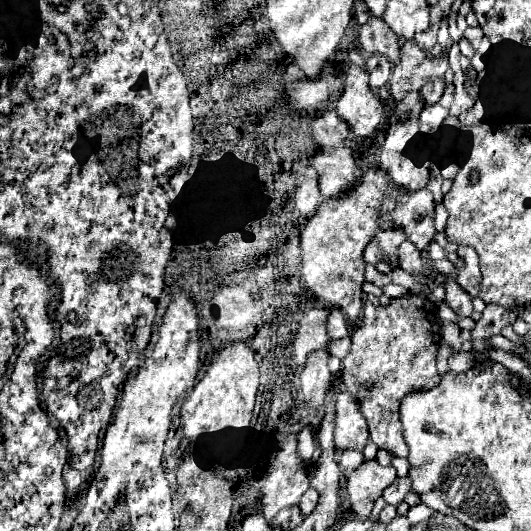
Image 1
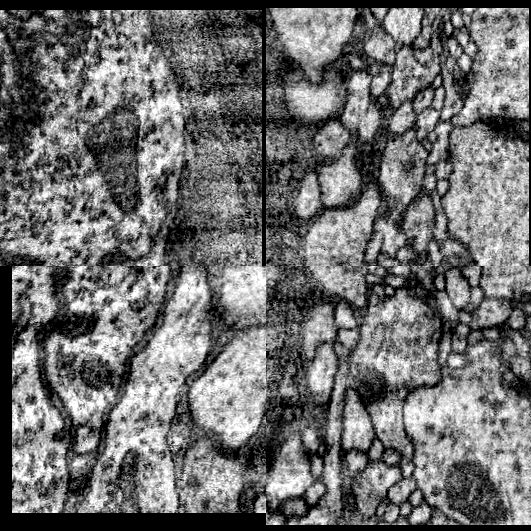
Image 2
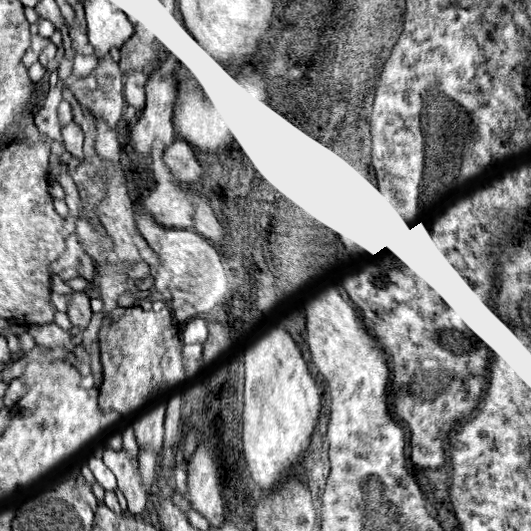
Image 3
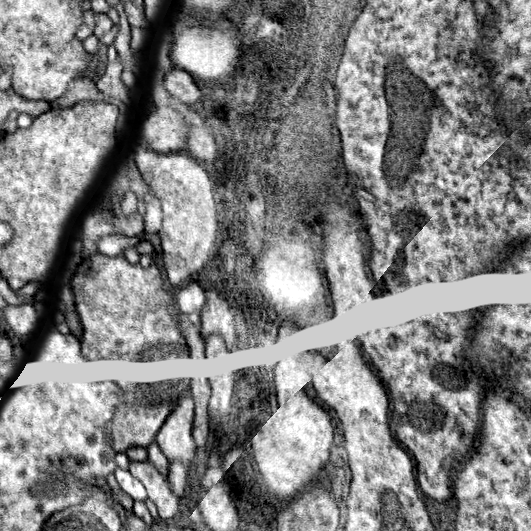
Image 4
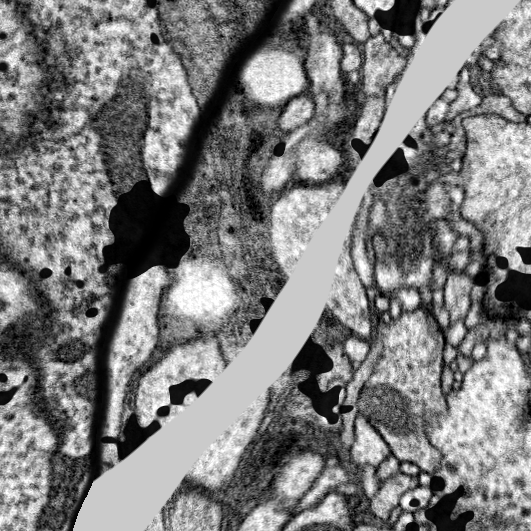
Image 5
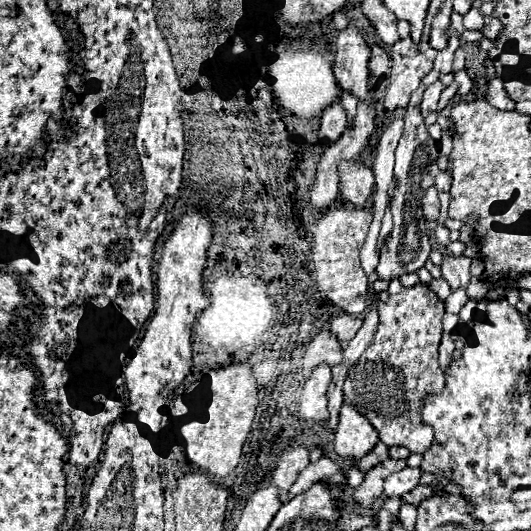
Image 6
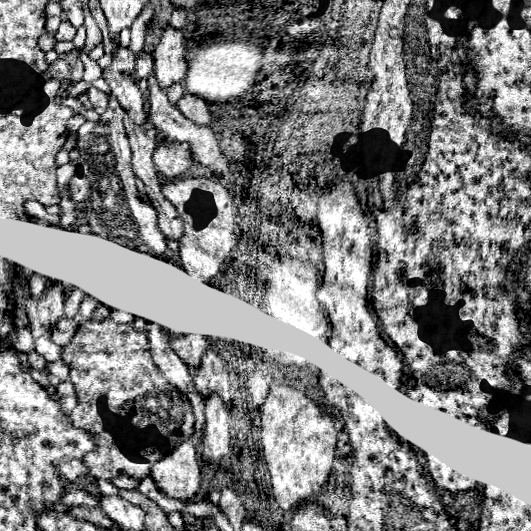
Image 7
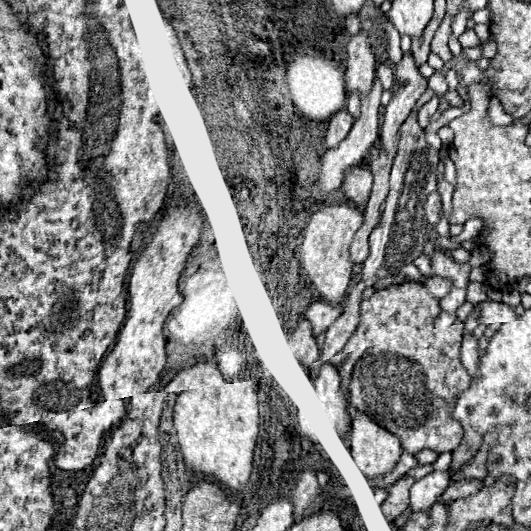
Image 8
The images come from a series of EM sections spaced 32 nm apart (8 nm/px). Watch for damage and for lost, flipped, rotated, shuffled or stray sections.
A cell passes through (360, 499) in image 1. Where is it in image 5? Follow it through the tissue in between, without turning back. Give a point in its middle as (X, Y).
(381, 506)

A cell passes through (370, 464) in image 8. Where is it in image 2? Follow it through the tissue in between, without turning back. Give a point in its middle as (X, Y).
(358, 428)

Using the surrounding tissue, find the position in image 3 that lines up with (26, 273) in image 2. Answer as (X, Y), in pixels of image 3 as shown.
(524, 263)

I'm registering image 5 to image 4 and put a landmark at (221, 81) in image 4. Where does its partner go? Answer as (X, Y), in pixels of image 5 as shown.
(256, 105)

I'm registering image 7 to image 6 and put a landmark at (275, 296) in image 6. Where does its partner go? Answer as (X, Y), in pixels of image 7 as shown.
(266, 275)

